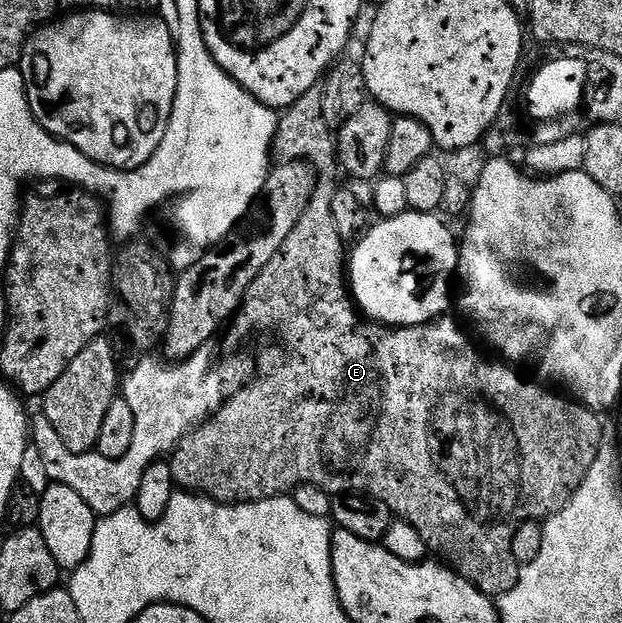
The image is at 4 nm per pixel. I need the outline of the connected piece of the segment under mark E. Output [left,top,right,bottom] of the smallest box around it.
[169,86,605,597]

